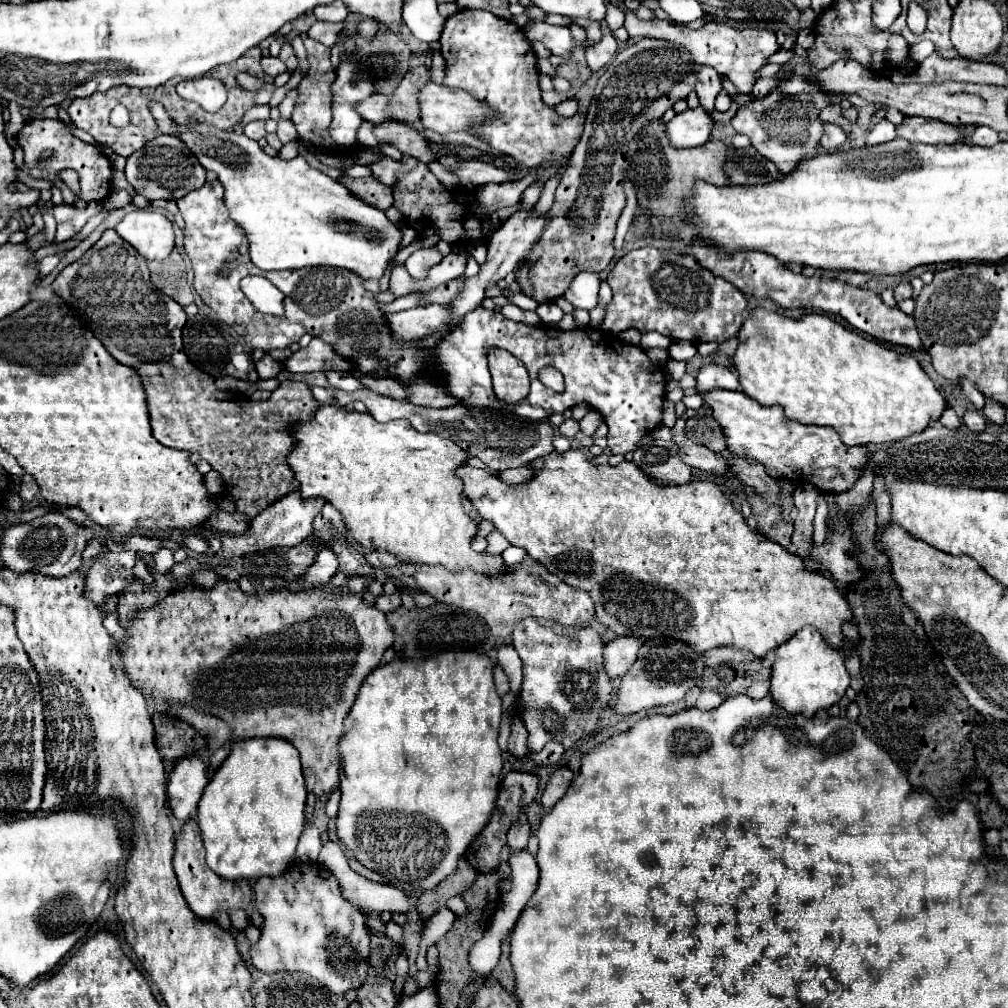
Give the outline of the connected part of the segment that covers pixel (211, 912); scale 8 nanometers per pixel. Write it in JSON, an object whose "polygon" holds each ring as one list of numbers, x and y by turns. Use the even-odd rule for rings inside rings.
{"polygon":[[196,817,186,821,180,835,176,837,176,853,174,853,174,871,182,889,182,895,190,907,190,911,204,921,214,919,218,911,234,911,234,909,248,909,252,903,252,889,248,881,224,881,212,869,208,869,204,861,204,843,202,843,202,833,198,827]]}

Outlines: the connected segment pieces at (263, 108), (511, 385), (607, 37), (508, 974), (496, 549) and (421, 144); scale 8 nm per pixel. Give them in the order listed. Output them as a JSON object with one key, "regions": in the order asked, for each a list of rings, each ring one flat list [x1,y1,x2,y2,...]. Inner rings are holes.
{"regions":[[[258,105,248,109,248,113,242,117,242,121,234,127,234,133,244,133,244,127,252,121,252,119,268,119,270,117,270,107,268,105]],[[499,348,489,349,487,359,497,398,508,405,520,403,528,395,530,385,524,363]],[[605,20,601,23,602,41,586,47,586,59,588,59,588,67,592,71,598,71,602,67,606,67,612,57,616,55,616,49,618,49,618,43,616,39,610,35,610,29,608,28]],[[510,933,506,935,506,939,502,941,502,955,500,961,496,965,496,969,490,973,492,979,496,979,508,993,514,995,514,971,512,971,512,963,510,963]],[[497,530,492,531,487,538,489,538,489,540,486,552,490,554,501,554,510,546,510,543,507,541,507,539]],[[392,119,392,121,376,125,374,133,378,137,378,143,384,143,384,141,392,143,402,153,408,153,408,155,412,155,412,157,416,157,418,161,424,161,424,163,436,161,436,153,428,145,424,133,418,131,416,127,408,125,408,123]]]}

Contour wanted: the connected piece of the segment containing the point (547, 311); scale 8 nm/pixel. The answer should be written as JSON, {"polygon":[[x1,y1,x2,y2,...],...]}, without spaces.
{"polygon":[[542,303,542,305,538,305,536,315,542,319,544,325,558,325,564,313,562,313,562,309,556,307,554,303]]}

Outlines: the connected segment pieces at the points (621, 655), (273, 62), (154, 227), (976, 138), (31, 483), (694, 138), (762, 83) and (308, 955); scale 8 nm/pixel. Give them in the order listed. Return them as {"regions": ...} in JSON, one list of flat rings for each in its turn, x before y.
{"regions":[[[616,637,614,641,606,643,606,669,612,679,624,677,628,669,634,665,638,651,642,647,642,641,636,637]],[[262,57,260,65,262,65,264,73,266,73,266,75,270,75,270,77,276,77,278,73,286,71,286,65,284,65,278,57]],[[132,211,118,225,116,233,148,261,162,261,174,247,174,229,158,211]],[[976,127,976,131,972,133,972,143,976,145,996,145,998,143,998,133,990,127]],[[25,474,22,477,22,484,19,491,19,496,24,502,30,502,34,499,37,491,39,490,38,485,36,484,35,479,30,474]],[[702,107,688,109,684,113,678,113,672,121,666,123,666,135,670,139,670,145,676,149,686,147,700,147,710,139,710,127,712,119]],[[772,77,758,79,758,81,754,83,754,87,752,87,750,95,752,95,752,97,764,97,764,95,768,95,768,93,770,93,770,89,772,89,774,85,776,85,776,79,772,79]],[[294,863,280,877,260,877,254,883,256,909,264,917,264,929,260,941,250,947,252,965,262,973,280,973,280,971,302,971,318,979,332,993,342,995,350,989,358,989,370,969,370,931,366,925,366,915,350,905,342,897,338,879,324,869,320,863]]]}

